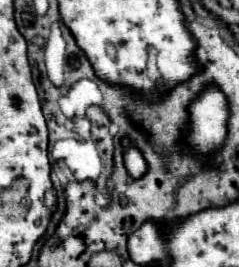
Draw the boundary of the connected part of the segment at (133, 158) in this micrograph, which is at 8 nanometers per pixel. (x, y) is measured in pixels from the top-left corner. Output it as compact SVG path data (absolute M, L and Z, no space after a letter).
M128 149L128 157L124 157L124 163L126 163L130 177L136 179L144 175L144 157L136 149Z

